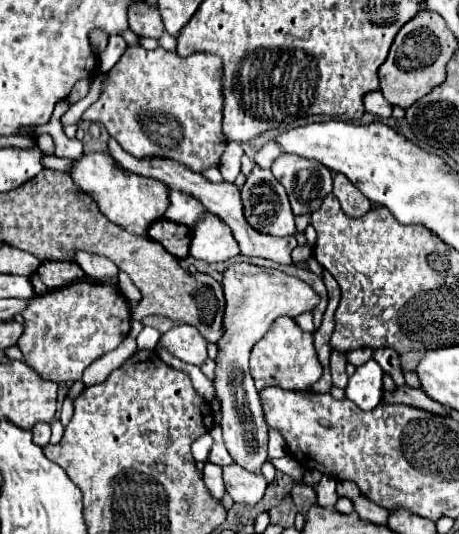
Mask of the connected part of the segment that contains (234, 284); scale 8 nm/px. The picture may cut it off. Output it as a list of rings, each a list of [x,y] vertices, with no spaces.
[[[235,263],[223,273],[223,293],[225,293],[225,335],[217,343],[217,369],[215,369],[215,391],[221,403],[223,419],[223,439],[237,465],[251,473],[259,473],[261,465],[267,461],[267,423],[259,403],[259,393],[255,391],[249,373],[249,353],[253,345],[269,331],[271,323],[281,317],[297,317],[311,311],[319,303],[319,295],[301,279],[285,275],[277,269],[255,267],[249,263]]]

